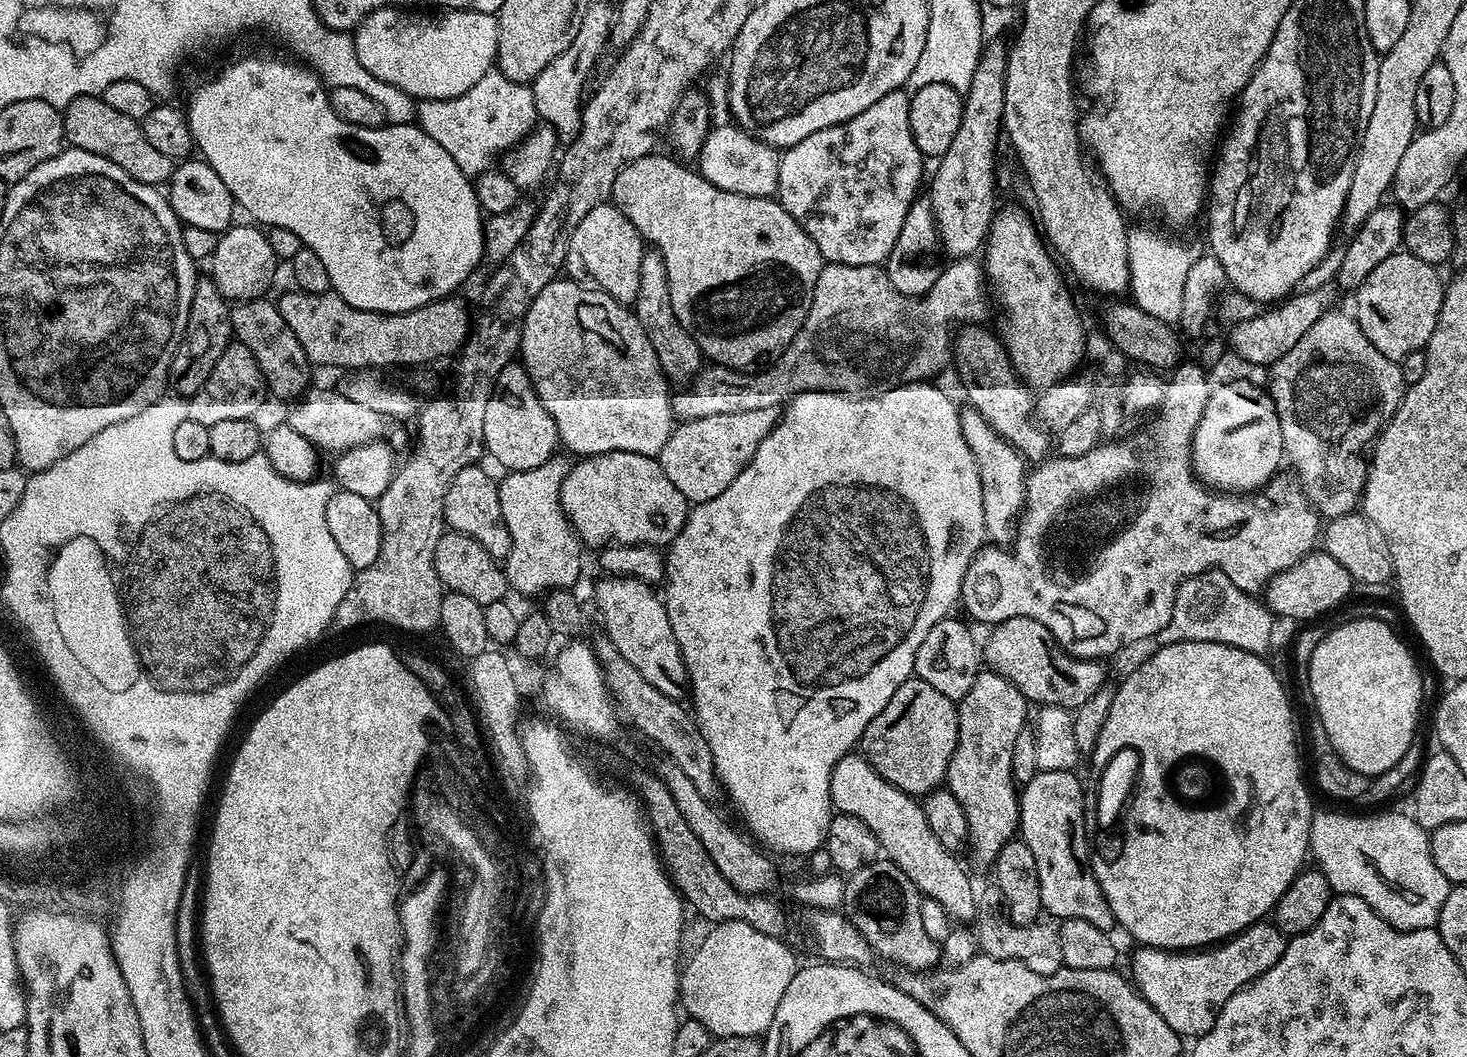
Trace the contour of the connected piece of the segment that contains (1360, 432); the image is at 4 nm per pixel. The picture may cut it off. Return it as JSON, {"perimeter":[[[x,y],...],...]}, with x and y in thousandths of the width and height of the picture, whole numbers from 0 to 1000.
{"perimeter":[[[906,293],[901,301],[898,301],[898,305],[896,305],[896,308],[893,308],[893,312],[890,312],[890,316],[888,316],[887,322],[882,326],[882,331],[879,331],[879,335],[877,335],[877,339],[871,339],[871,342],[866,345],[867,360],[863,363],[864,370],[866,372],[868,384],[871,388],[871,403],[874,403],[874,422],[875,423],[875,434],[877,442],[881,443],[880,446],[882,447],[886,463],[889,465],[890,471],[894,476],[898,485],[903,490],[916,488],[919,484],[925,483],[927,471],[930,467],[930,456],[933,447],[933,435],[930,429],[935,425],[938,413],[941,412],[941,408],[945,401],[946,396],[953,388],[958,370],[954,343],[945,339],[945,335],[941,334],[940,331],[937,331],[937,324],[934,324],[934,320],[931,320],[931,316],[928,316],[928,308],[926,308],[924,298],[921,294],[911,294]]]}

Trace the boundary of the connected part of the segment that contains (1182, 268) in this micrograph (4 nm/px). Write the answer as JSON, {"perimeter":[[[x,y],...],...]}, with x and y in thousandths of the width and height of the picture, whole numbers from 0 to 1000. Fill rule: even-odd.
{"perimeter":[[[772,216],[769,220],[769,247],[770,248],[771,283],[781,297],[797,305],[804,304],[806,293],[806,272],[808,259],[817,243],[816,237],[804,227],[796,227],[791,219],[783,216]]]}

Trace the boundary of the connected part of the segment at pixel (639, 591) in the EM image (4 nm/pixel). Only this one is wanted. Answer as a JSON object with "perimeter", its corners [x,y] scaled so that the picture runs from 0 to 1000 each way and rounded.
{"perimeter":[[[414,543],[411,547],[412,549],[406,553],[406,571],[412,586],[411,597],[416,607],[421,611],[421,619],[424,619],[424,623],[427,623],[427,626],[429,626],[429,630],[432,630],[432,634],[435,634],[435,638],[446,649],[446,653],[451,653],[454,660],[466,663],[470,655],[468,626],[448,557],[438,549],[434,549],[433,545]]]}

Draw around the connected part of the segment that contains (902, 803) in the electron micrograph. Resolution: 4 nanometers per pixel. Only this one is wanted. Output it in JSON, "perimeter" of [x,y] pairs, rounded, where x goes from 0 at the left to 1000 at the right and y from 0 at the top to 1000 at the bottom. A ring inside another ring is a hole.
{"perimeter":[[[579,713],[569,725],[566,736],[566,755],[568,765],[571,769],[588,774],[588,778],[590,778],[590,781],[593,781],[596,793],[599,793],[601,807],[611,817],[612,823],[615,823],[615,827],[618,827],[618,831],[620,831],[620,834],[623,834],[628,849],[633,848],[637,850],[637,853],[641,854],[642,861],[645,861],[645,865],[650,872],[665,871],[667,854],[666,841],[663,841],[663,833],[660,830],[659,823],[652,815],[652,811],[647,802],[642,800],[642,797],[639,797],[639,791],[637,790],[637,785],[634,785],[634,778],[631,778],[631,770],[625,754],[620,753],[619,750],[612,747],[612,744],[604,740],[604,736],[601,736],[601,732],[599,732],[594,728],[593,721],[590,721],[588,714]]]}

